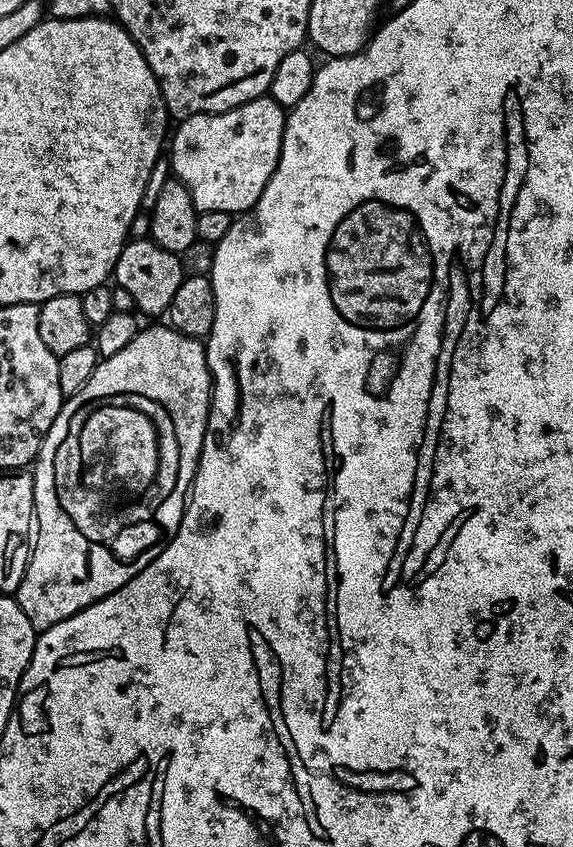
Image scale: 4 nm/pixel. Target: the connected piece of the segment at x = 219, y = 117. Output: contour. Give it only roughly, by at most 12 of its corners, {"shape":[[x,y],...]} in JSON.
{"shape":[[265,94],[188,116],[171,175],[197,213],[252,211],[286,109]]}

